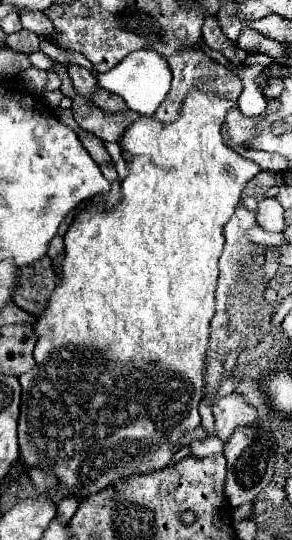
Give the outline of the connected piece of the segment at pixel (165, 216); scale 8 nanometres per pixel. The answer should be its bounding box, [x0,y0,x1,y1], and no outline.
[18,88,262,500]

